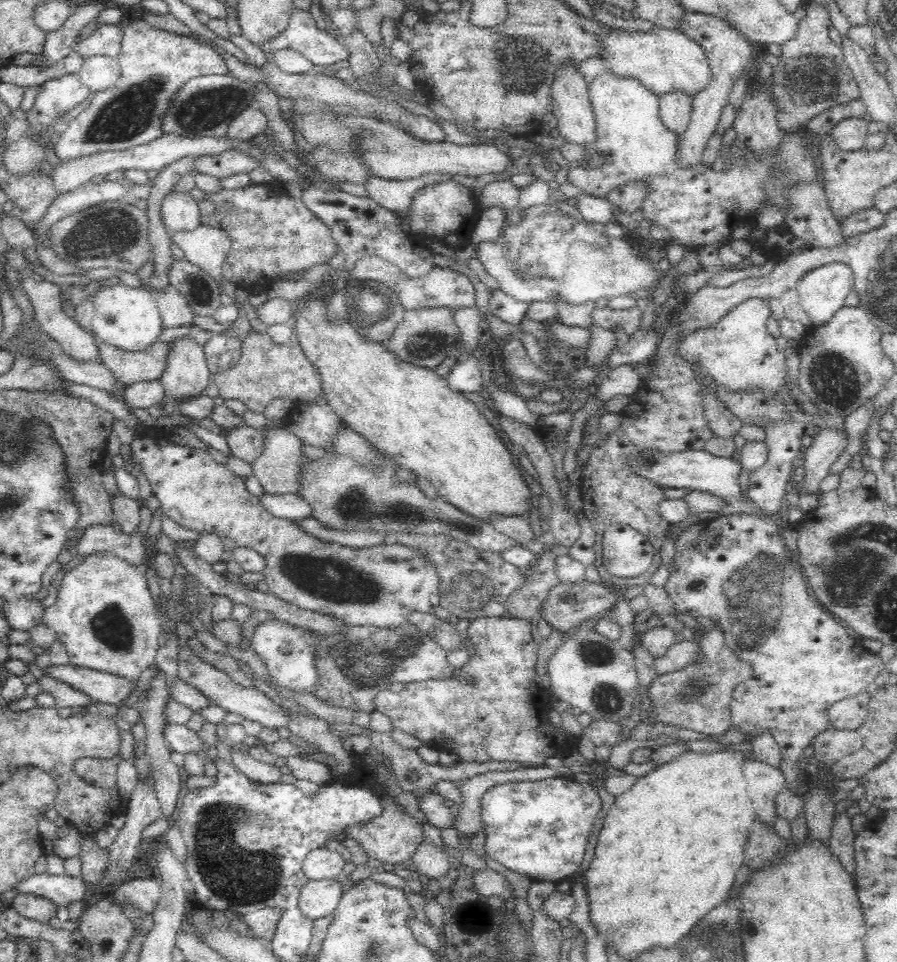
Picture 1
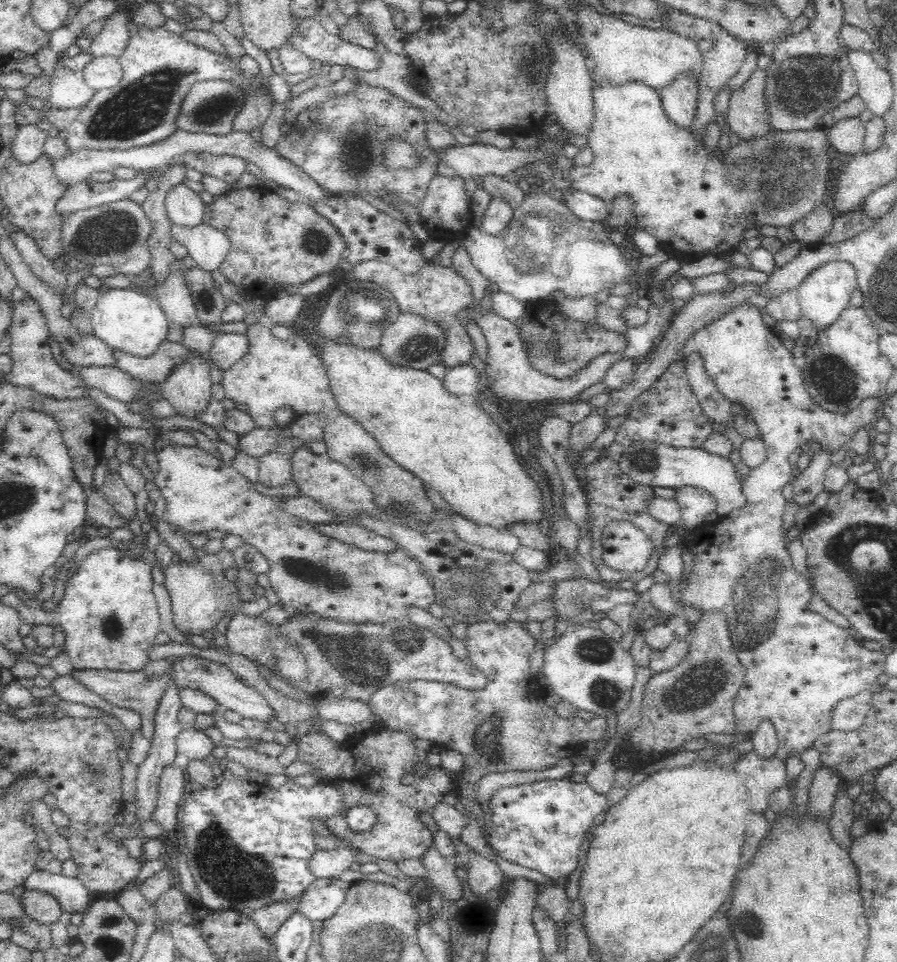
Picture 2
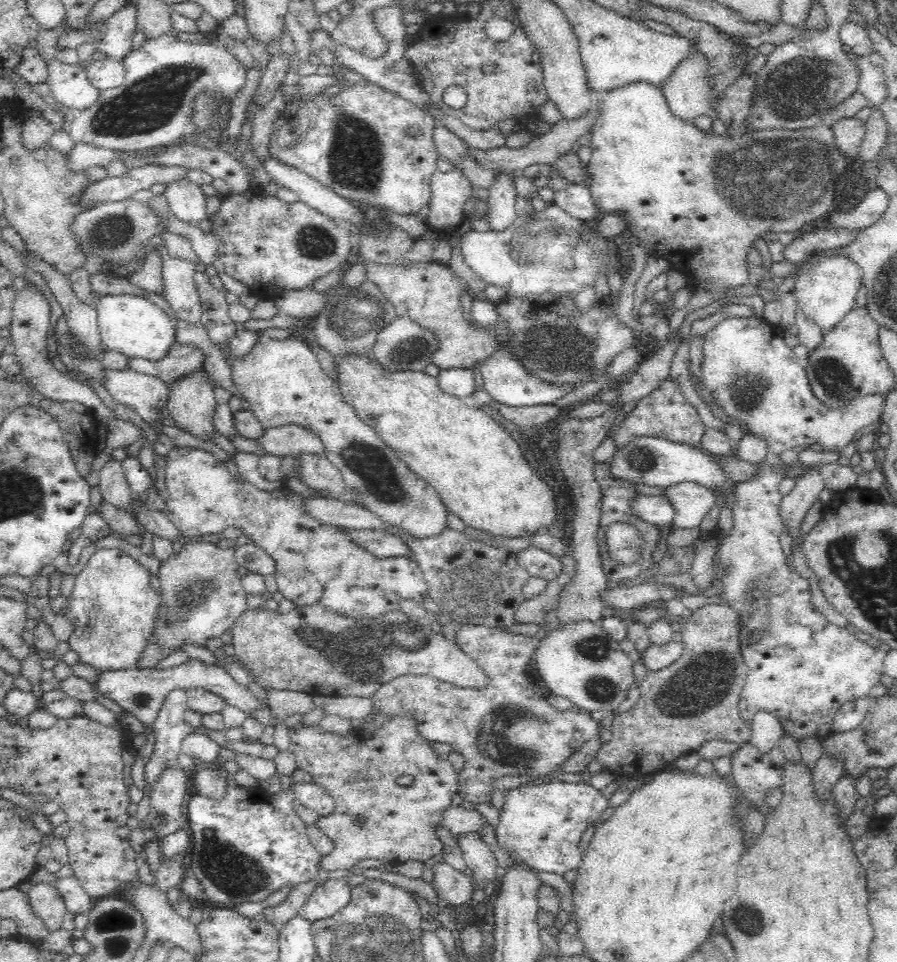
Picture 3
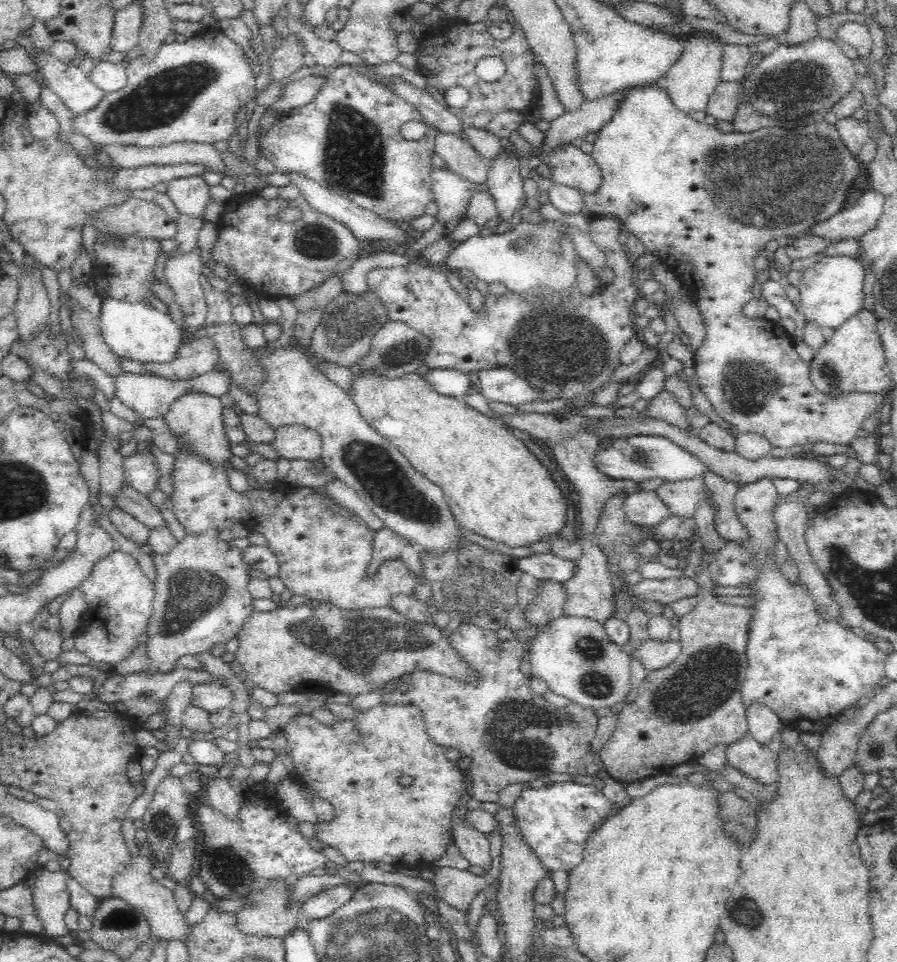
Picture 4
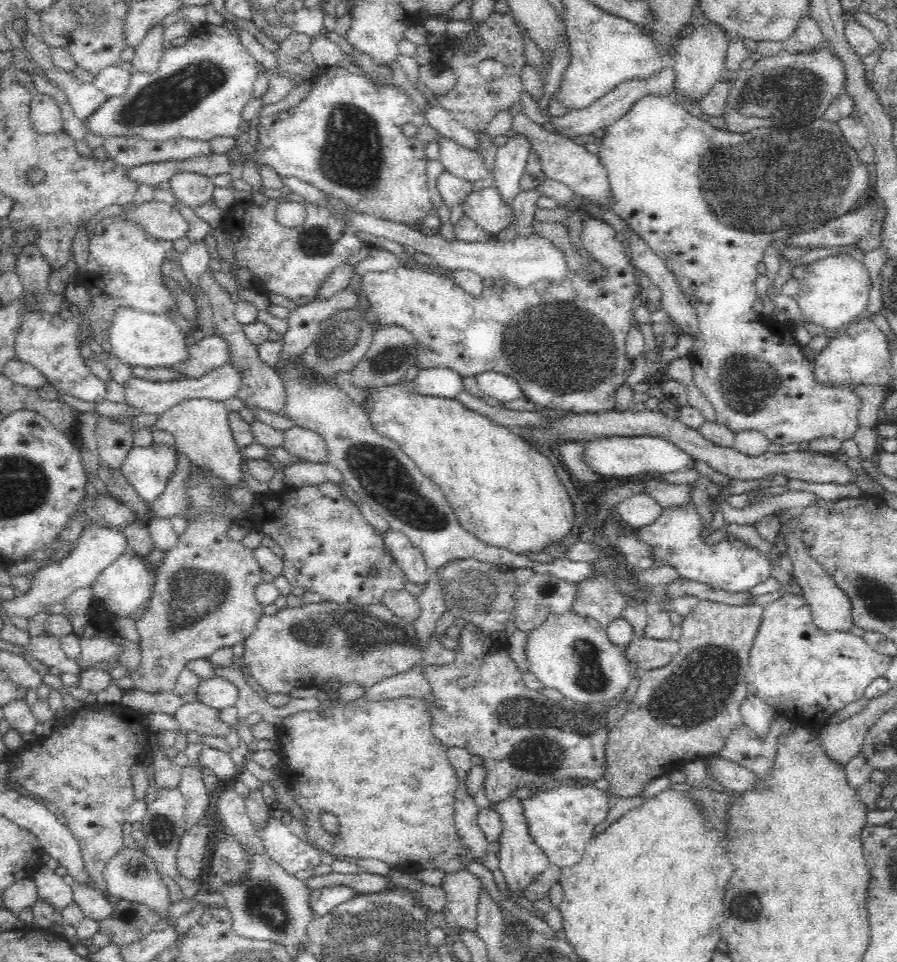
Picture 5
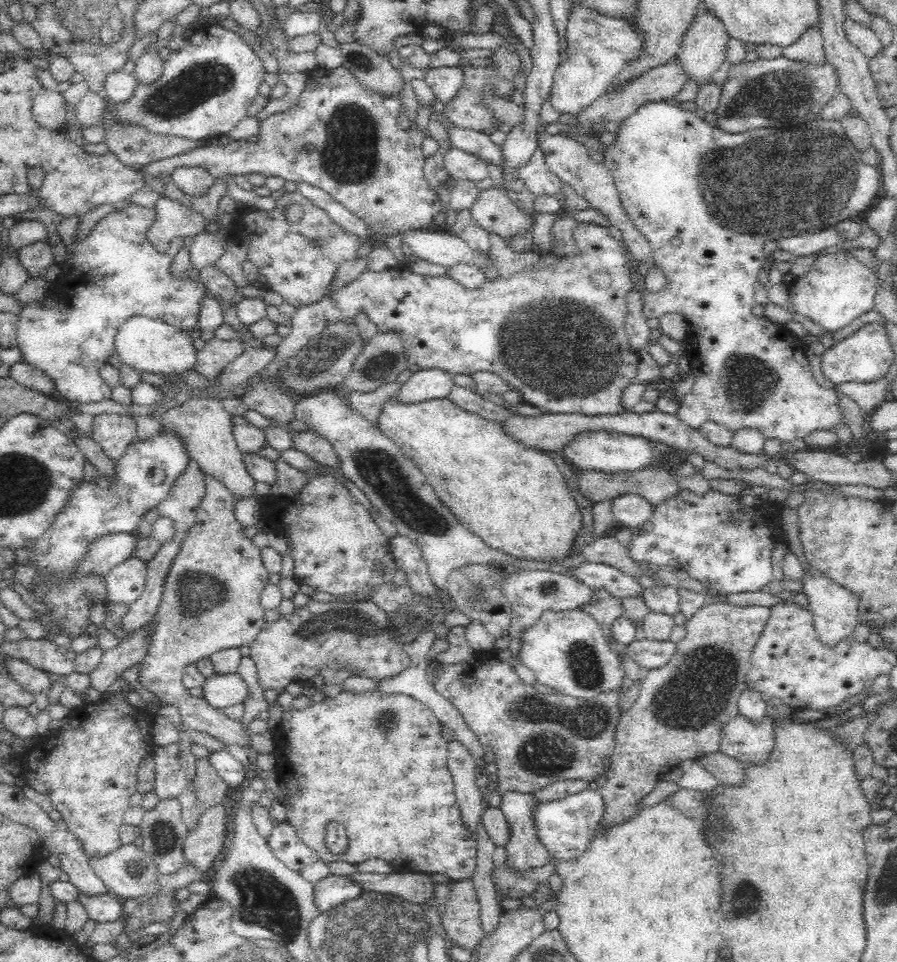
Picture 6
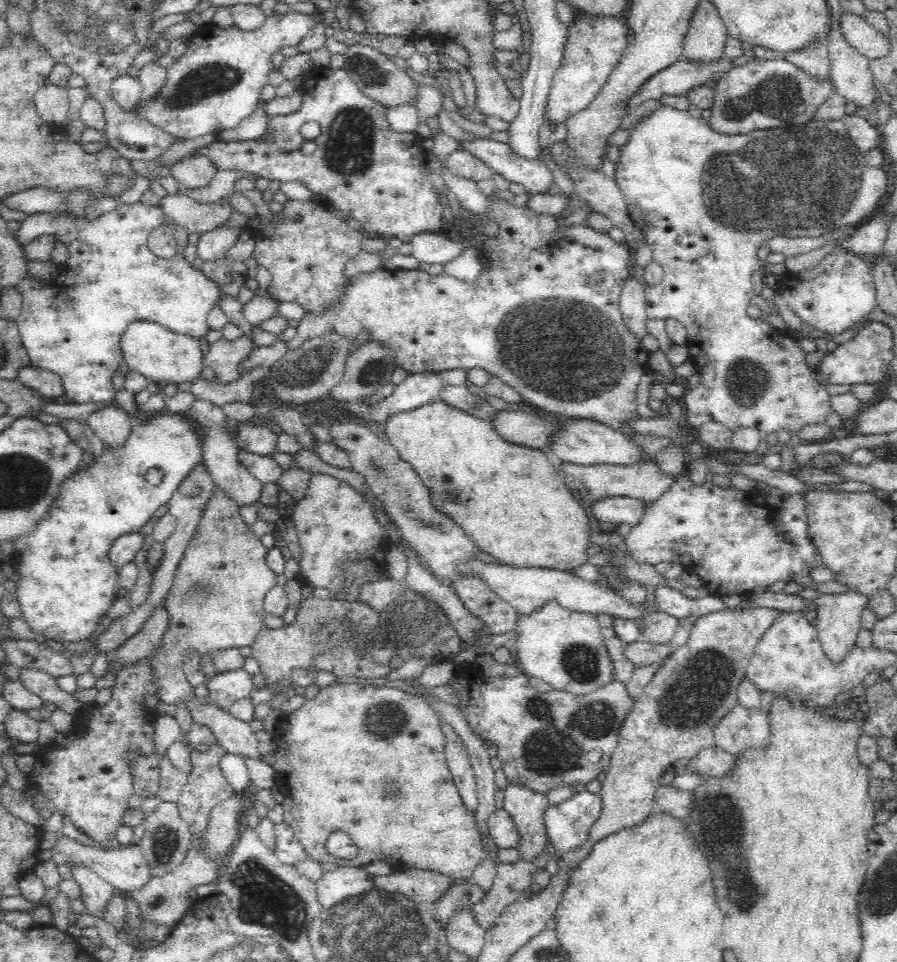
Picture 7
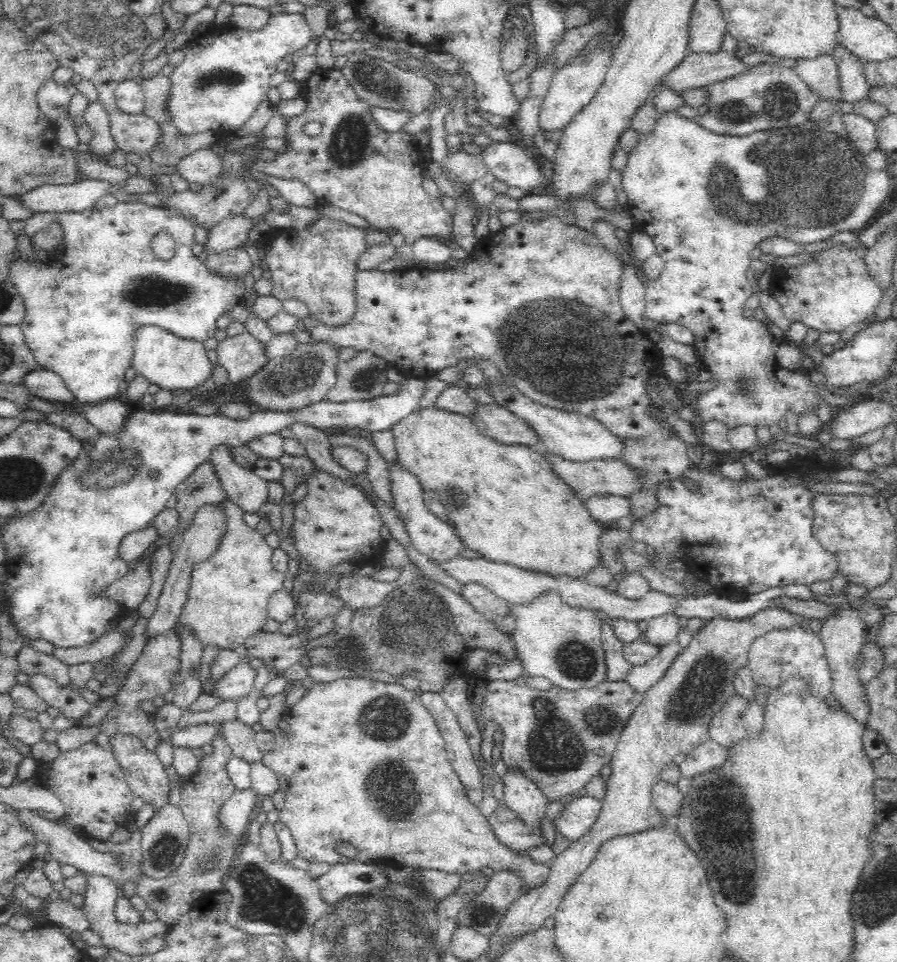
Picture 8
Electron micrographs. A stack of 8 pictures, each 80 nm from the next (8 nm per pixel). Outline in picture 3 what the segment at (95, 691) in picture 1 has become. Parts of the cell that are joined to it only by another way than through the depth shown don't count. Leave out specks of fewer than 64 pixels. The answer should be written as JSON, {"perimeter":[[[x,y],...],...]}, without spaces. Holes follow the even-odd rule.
{"perimeter":[[[187,658],[182,664],[164,670],[149,669],[139,667],[136,669],[120,669],[101,671],[96,676],[96,692],[109,698],[118,704],[124,711],[134,714],[146,730],[142,732],[145,736],[143,745],[140,748],[144,760],[148,760],[154,746],[154,737],[152,733],[152,724],[156,721],[161,704],[166,695],[176,689],[203,688],[206,691],[214,693],[224,699],[225,705],[235,706],[246,714],[246,717],[252,717],[253,713],[261,709],[266,709],[264,704],[248,687],[236,682],[230,673],[220,664],[208,664],[197,658]]]}

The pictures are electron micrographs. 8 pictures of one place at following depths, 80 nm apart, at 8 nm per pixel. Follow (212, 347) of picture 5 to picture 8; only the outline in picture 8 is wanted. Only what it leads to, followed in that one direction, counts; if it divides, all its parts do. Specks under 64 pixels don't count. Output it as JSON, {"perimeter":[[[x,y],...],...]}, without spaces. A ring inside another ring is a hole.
{"perimeter":[[[244,331],[233,337],[226,337],[214,348],[217,362],[227,372],[228,385],[240,384],[249,379],[267,362],[264,344]]]}

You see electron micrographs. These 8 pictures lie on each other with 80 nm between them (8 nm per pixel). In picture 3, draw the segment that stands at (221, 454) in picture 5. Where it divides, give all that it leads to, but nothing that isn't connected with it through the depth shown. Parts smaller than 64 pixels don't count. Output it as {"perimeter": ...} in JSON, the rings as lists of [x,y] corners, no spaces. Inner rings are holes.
{"perimeter":[[[204,370],[188,372],[168,385],[169,415],[202,441],[208,441],[217,432],[212,422],[216,402],[214,385]]]}

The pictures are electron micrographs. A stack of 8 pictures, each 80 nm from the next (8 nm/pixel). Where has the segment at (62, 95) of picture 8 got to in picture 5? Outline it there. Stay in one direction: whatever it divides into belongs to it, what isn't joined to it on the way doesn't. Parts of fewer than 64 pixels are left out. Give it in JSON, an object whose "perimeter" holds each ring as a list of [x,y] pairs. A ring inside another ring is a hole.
{"perimeter":[[[37,93],[32,98],[29,107],[32,129],[37,133],[62,132],[62,112],[53,97]]]}

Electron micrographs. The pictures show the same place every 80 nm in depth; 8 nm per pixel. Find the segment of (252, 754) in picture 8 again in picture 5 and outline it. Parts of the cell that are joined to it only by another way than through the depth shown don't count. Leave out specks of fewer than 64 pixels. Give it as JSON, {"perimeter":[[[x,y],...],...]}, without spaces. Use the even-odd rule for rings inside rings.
{"perimeter":[[[206,514],[206,516],[200,516],[193,521],[187,523],[186,530],[184,534],[179,536],[178,544],[174,545],[174,548],[166,551],[161,564],[155,570],[155,582],[153,584],[153,596],[148,602],[149,608],[145,612],[145,615],[140,616],[138,620],[135,621],[135,626],[137,627],[137,632],[140,634],[141,638],[141,663],[139,668],[130,673],[130,678],[132,683],[141,688],[142,691],[147,693],[154,693],[164,691],[172,691],[174,684],[180,674],[182,669],[185,667],[184,664],[188,660],[196,660],[196,658],[207,658],[218,648],[231,647],[236,642],[244,640],[246,636],[250,636],[250,632],[256,628],[256,622],[258,618],[262,616],[261,603],[254,596],[254,587],[256,587],[260,582],[260,575],[262,570],[257,564],[257,561],[252,557],[252,549],[243,546],[240,541],[231,540],[226,535],[226,530],[228,530],[230,523],[226,521],[226,517],[217,516],[217,514]],[[200,701],[184,703],[175,713],[175,718],[181,728],[187,732],[224,737],[230,732],[232,726],[220,722],[218,716],[218,711]]]}

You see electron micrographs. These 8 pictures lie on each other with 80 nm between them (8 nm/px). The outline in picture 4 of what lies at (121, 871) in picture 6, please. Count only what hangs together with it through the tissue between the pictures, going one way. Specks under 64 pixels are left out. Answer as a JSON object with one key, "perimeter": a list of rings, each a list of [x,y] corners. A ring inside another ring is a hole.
{"perimeter":[[[147,852],[132,855],[127,869],[113,878],[112,896],[125,900],[145,917],[149,923],[147,940],[168,940],[169,942],[176,940],[187,945],[193,926],[189,925],[185,915],[178,911],[173,892],[170,891],[170,884],[156,882],[156,879],[150,875],[150,868],[152,868],[152,857]]]}

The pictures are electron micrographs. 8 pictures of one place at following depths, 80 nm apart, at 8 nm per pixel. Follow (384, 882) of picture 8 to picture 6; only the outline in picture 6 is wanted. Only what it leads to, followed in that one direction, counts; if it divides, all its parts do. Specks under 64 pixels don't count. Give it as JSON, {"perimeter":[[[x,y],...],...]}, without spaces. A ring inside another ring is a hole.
{"perimeter":[[[332,873],[313,885],[314,902],[320,914],[325,914],[342,902],[358,898],[363,891],[362,888],[358,887],[358,883],[354,883],[342,875],[333,875]]]}

